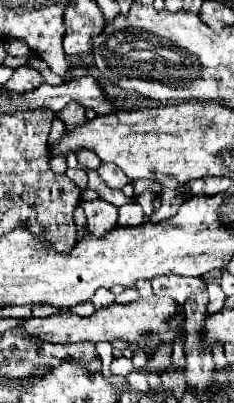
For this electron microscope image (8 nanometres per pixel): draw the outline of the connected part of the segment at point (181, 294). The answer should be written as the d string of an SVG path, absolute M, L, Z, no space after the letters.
M179 275L155 277L153 279L153 291L173 297L173 301L183 307L185 301L189 301L197 293L205 291L205 281L201 277L179 277Z

